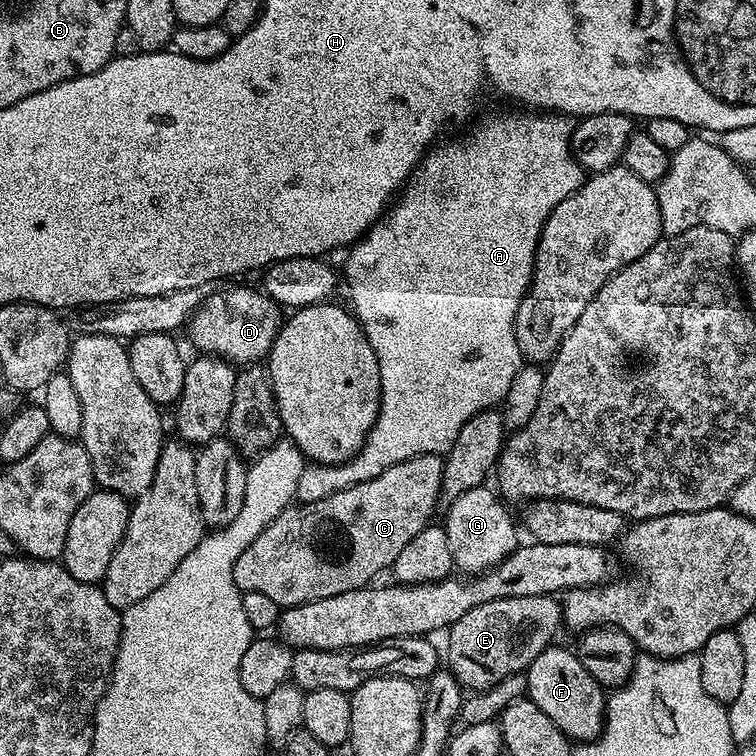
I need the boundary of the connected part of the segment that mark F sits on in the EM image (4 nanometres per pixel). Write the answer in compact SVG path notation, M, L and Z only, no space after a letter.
M550 646L546 650L542 650L542 654L538 654L538 658L534 658L534 662L530 662L530 666L526 670L527 699L532 700L534 706L538 706L538 710L542 710L542 714L546 714L546 718L550 718L550 722L554 722L554 726L558 726L558 730L562 730L569 740L573 742L599 740L606 719L606 690L594 679L590 670L586 670L586 666L576 657L576 653L571 647L556 647Z

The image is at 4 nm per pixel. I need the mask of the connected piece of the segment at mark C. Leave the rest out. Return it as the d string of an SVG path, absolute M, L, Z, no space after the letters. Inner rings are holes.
M423 452L420 456L406 458L406 462L398 462L394 466L390 466L390 470L382 470L382 474L378 474L378 478L370 478L352 484L348 488L343 488L341 492L331 492L330 495L321 500L309 500L297 503L295 506L289 506L285 512L278 514L278 518L274 518L274 522L270 522L270 526L266 526L266 530L262 530L262 534L258 534L258 538L254 538L254 542L250 542L250 546L246 546L246 550L242 550L242 554L238 554L238 558L234 562L234 582L240 587L241 593L266 594L273 602L278 602L281 609L292 608L295 604L305 604L311 600L330 598L334 594L346 594L350 590L358 590L371 585L375 581L372 579L383 568L384 571L391 569L392 564L398 558L398 554L402 554L402 546L406 546L406 542L410 542L410 538L414 538L414 534L418 534L423 528L429 527L431 520L428 519L431 518L432 511L438 508L440 504L443 469L443 455L435 452Z

